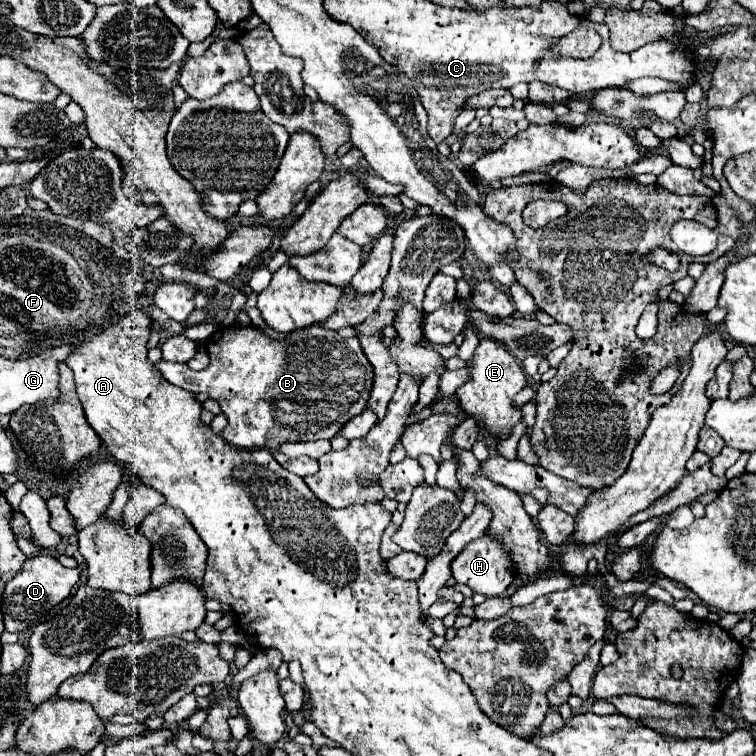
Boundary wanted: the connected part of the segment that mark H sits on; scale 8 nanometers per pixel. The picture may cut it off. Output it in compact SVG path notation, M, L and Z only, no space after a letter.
M489 535L469 543L453 559L451 571L457 583L465 583L473 593L485 597L501 597L513 581L509 559Z

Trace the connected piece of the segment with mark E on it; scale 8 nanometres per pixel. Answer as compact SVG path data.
M481 339L471 359L471 377L457 389L457 397L465 413L481 421L497 441L503 441L501 437L503 435L511 437L513 427L523 421L523 411L513 403L513 397L525 387L527 387L527 377L523 367L515 361L515 357L499 341Z

